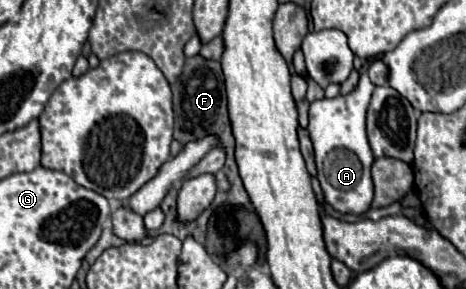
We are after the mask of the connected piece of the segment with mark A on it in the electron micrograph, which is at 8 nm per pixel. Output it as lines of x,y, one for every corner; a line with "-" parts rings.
367,73
359,77
357,87
347,95
337,95
335,99
319,99
309,107
309,135
315,151
317,179
323,189
323,197
339,213
361,215
369,209
373,199
371,165
373,151
365,133
365,113
375,85
369,81

